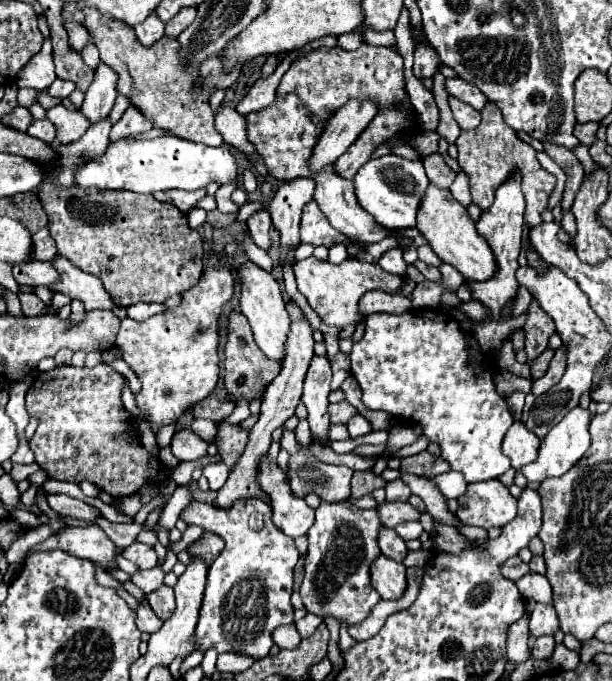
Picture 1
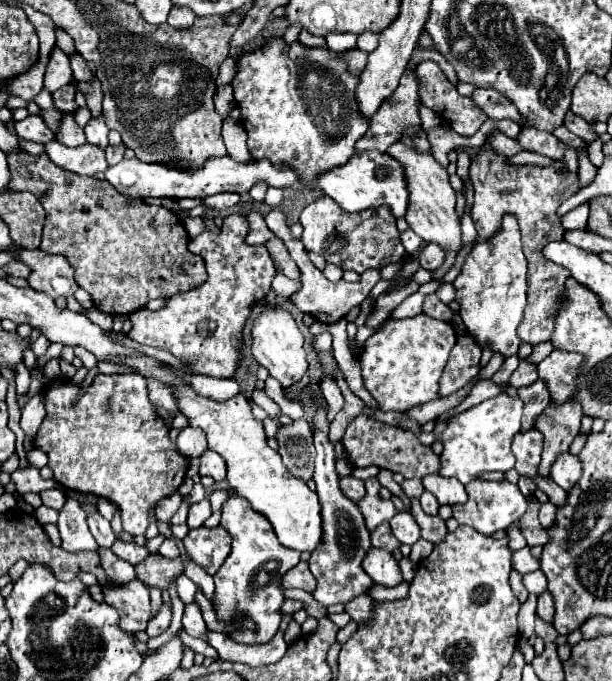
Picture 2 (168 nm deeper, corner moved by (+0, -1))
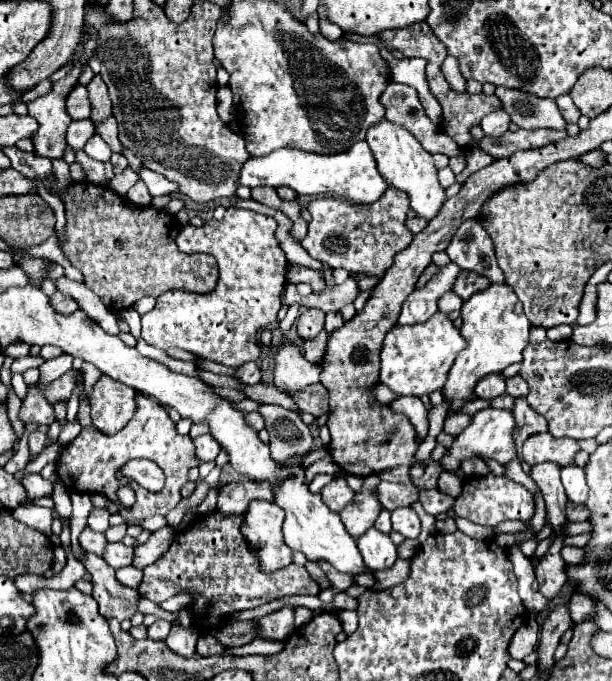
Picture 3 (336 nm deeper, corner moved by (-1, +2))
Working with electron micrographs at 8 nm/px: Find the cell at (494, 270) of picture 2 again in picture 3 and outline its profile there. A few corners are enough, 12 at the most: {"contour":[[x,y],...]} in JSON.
{"contour":[[509,284],[461,306],[467,346],[443,394],[457,412],[477,380],[523,360],[529,320]]}

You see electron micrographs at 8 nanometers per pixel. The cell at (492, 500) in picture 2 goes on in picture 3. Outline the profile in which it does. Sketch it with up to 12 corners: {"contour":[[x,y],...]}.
{"contour":[[507,476],[467,478],[453,512],[479,526],[529,522],[533,494]]}

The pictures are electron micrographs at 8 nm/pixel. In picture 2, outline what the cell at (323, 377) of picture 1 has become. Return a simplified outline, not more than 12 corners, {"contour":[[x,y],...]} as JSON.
{"contour":[[314,419],[314,481],[324,543],[312,551],[312,593],[348,603],[372,579],[362,569],[370,533],[340,491],[328,419]]}

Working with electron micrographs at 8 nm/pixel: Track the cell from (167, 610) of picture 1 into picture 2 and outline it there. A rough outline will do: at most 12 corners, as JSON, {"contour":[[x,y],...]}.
{"contour":[[164,605],[146,627],[148,637],[170,627],[172,611]]}

